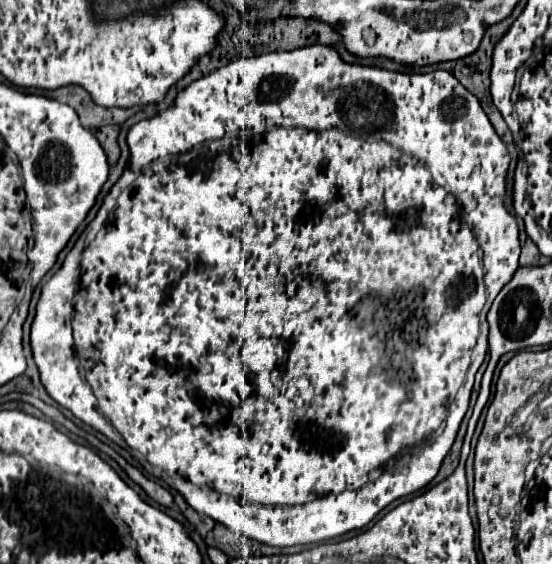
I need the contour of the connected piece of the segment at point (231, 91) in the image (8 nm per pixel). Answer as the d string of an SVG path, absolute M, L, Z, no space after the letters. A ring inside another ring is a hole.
M312 45L312 47L294 49L294 51L274 51L274 53L264 53L264 55L250 57L250 59L238 59L238 61L228 63L226 67L216 69L214 73L190 83L184 91L180 91L168 109L130 127L130 131L126 135L126 143L130 149L130 161L128 161L122 176L105 197L95 219L87 225L76 241L76 245L72 247L72 251L66 255L60 271L56 271L42 287L36 319L32 323L30 347L32 347L34 363L40 371L40 381L44 385L46 393L60 407L72 411L72 415L76 419L80 419L82 423L90 425L92 429L100 431L110 441L114 441L114 443L118 443L118 446L126 449L149 475L162 479L166 485L176 489L188 501L188 505L194 507L198 513L204 513L204 515L212 517L214 521L226 525L228 529L244 533L246 537L250 537L258 543L272 545L272 547L320 543L320 541L328 541L332 537L344 535L348 531L362 529L392 501L426 487L436 477L436 473L442 465L442 459L446 457L446 453L450 451L450 447L456 439L462 417L469 408L475 375L485 359L489 346L489 326L486 314L500 292L500 287L504 283L508 283L512 279L514 271L518 269L518 257L520 257L518 225L516 225L516 219L506 209L506 175L508 175L508 167L510 167L510 153L508 153L506 145L500 141L500 137L496 135L492 123L488 121L488 115L480 107L480 101L466 87L462 87L462 83L454 75L450 75L442 69L432 71L432 73L394 73L394 71L376 69L376 67L348 65L338 57L338 53L332 47ZM80 255L82 255L80 287L78 287L76 299L72 303L74 285L78 281Z

